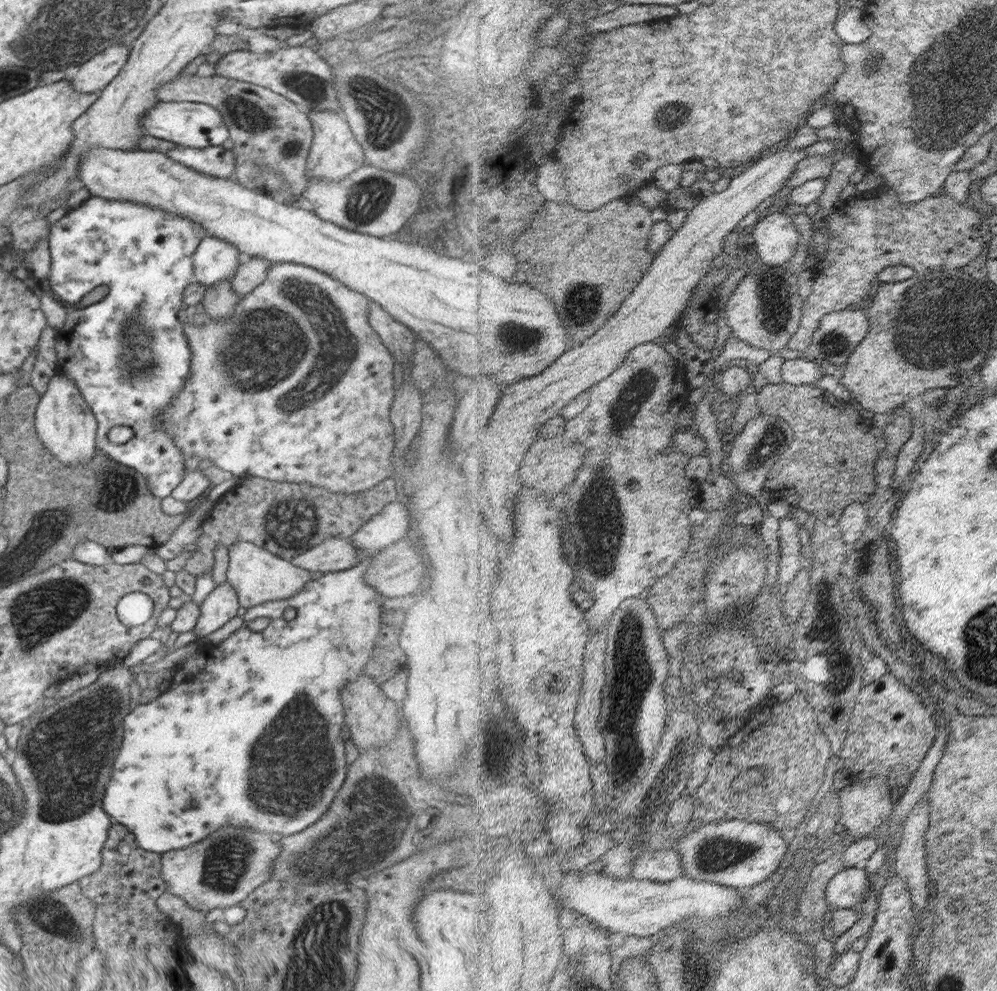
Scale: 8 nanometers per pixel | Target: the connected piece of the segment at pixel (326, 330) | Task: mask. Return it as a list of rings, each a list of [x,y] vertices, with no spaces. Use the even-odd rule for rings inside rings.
[[[279,263],[268,267],[265,281],[240,298],[227,319],[208,319],[198,324],[185,311],[181,311],[179,320],[192,351],[190,374],[186,384],[176,393],[176,398],[172,398],[170,406],[166,406],[156,419],[156,427],[162,425],[182,451],[184,460],[192,456],[199,460],[210,460],[210,464],[215,464],[221,471],[232,472],[234,476],[250,474],[254,478],[275,482],[312,484],[338,495],[366,491],[380,481],[394,477],[393,450],[398,446],[392,425],[392,402],[396,396],[393,372],[396,372],[396,364],[369,323],[369,305],[370,300],[366,296],[350,290],[339,280],[333,279],[332,275],[325,275],[304,264]]]

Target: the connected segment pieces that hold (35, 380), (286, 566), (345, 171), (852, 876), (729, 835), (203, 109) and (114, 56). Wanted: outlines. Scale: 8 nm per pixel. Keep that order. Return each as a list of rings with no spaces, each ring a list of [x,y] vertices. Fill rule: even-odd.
[[[46,325],[38,342],[39,354],[36,356],[33,371],[31,373],[30,384],[39,395],[44,395],[47,391],[50,380],[57,371],[56,353],[54,343],[58,338],[58,330]]]
[[[238,541],[229,548],[227,581],[236,589],[239,605],[246,609],[290,598],[310,580],[310,571],[298,568],[290,560],[280,558],[253,542]]]
[[[309,108],[306,114],[312,121],[313,132],[312,145],[305,168],[308,179],[342,180],[367,163],[360,144],[354,140],[354,136],[348,130],[348,122],[344,116],[340,116],[334,110],[315,110],[314,108]]]
[[[863,865],[840,871],[827,888],[828,906],[833,909],[860,909],[872,890],[873,879]]]
[[[741,816],[703,826],[694,823],[678,839],[675,847],[684,854],[686,872],[692,874],[694,879],[716,882],[747,892],[764,884],[778,872],[786,852],[790,850],[790,842],[786,841],[777,827],[760,823],[750,816]]]
[[[159,100],[143,116],[143,129],[146,135],[187,148],[202,149],[221,146],[230,139],[230,131],[225,120],[220,116],[220,111],[212,105],[200,102]]]
[[[111,45],[73,68],[69,81],[77,91],[100,92],[122,70],[130,54],[127,45]]]

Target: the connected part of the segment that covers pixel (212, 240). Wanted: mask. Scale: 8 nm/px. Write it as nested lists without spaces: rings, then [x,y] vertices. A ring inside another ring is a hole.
[[[204,237],[194,251],[194,281],[206,287],[232,280],[245,257],[231,242],[218,237]]]

